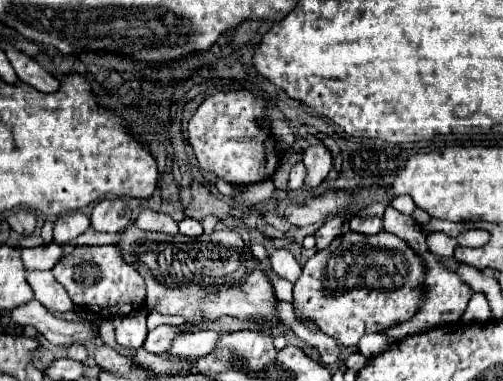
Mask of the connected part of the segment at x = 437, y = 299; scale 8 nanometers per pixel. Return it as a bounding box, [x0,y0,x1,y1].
[386,251,472,339]

